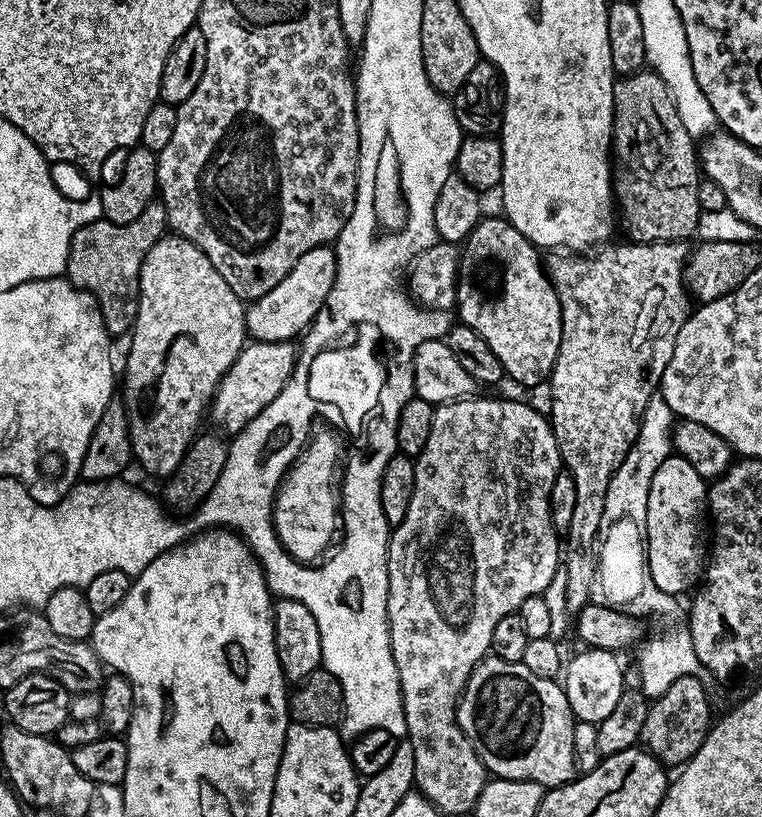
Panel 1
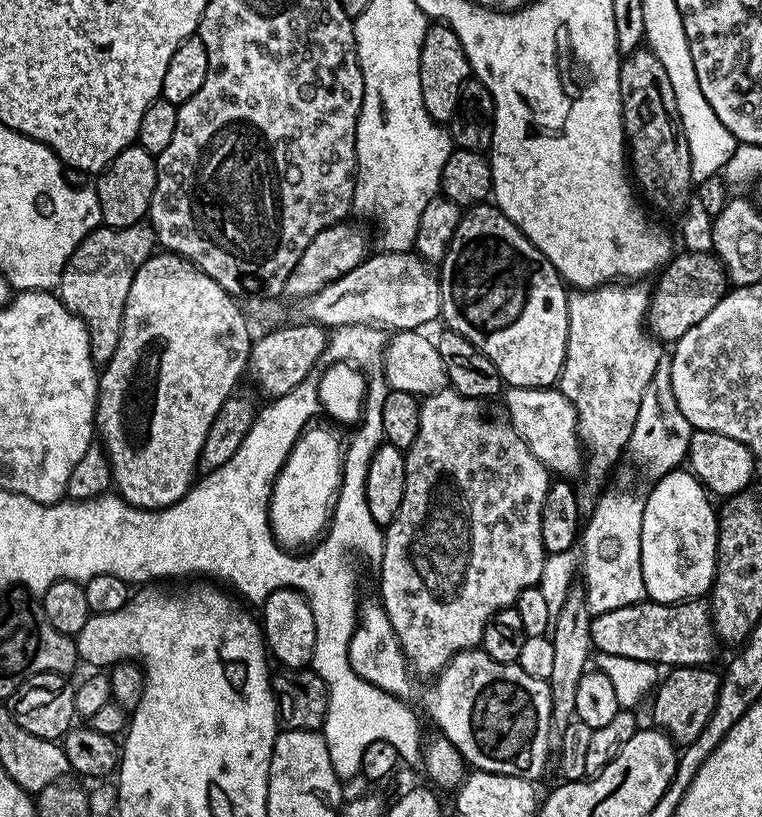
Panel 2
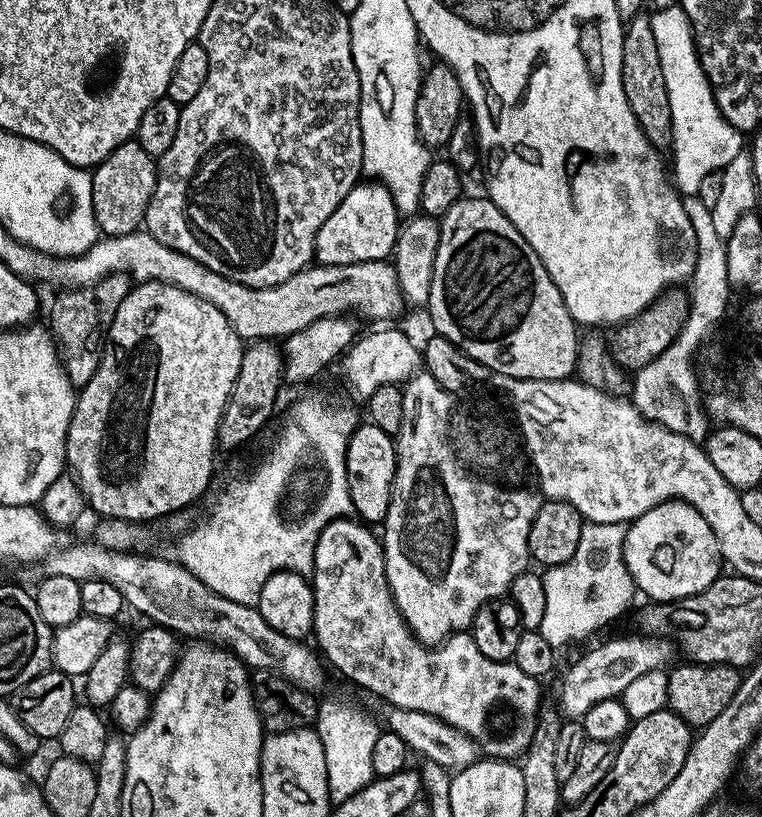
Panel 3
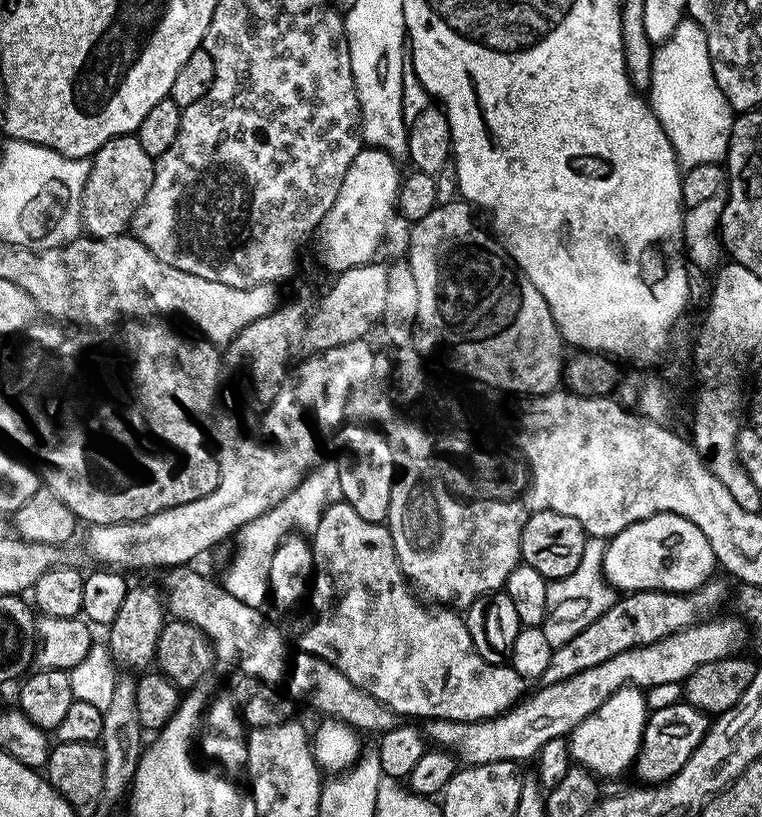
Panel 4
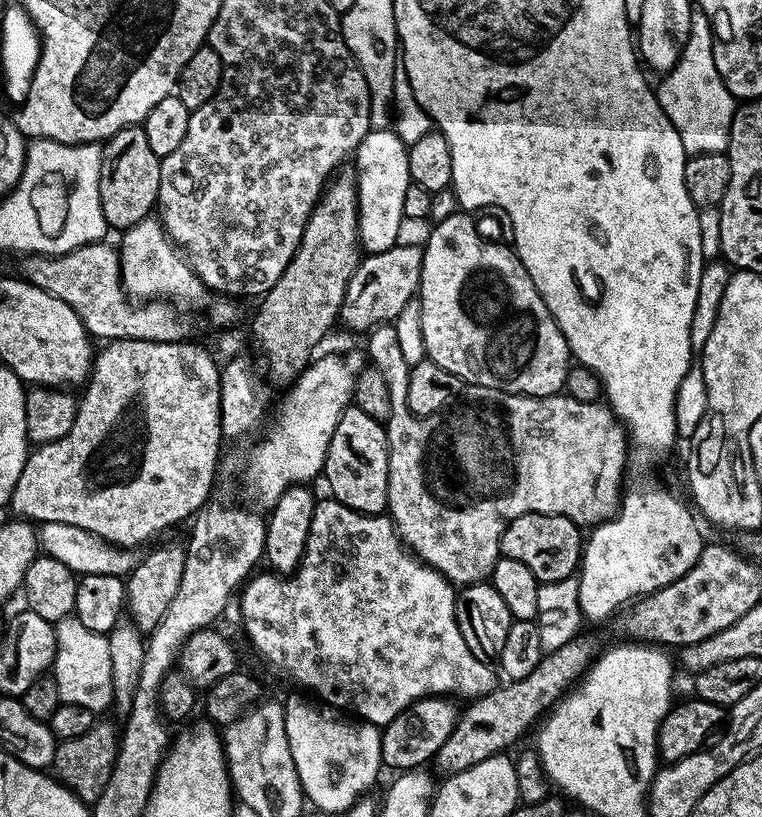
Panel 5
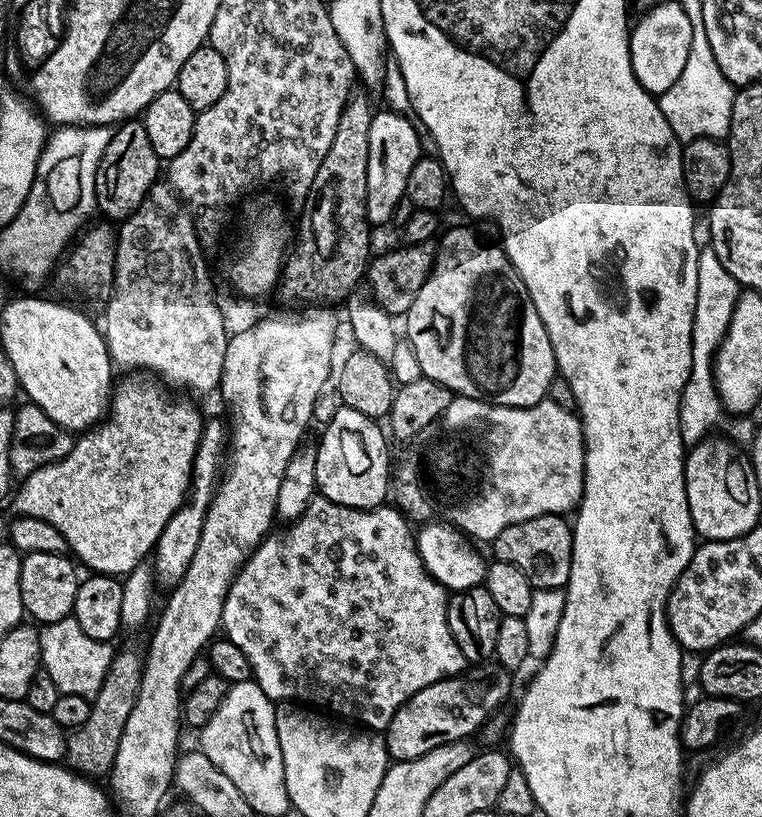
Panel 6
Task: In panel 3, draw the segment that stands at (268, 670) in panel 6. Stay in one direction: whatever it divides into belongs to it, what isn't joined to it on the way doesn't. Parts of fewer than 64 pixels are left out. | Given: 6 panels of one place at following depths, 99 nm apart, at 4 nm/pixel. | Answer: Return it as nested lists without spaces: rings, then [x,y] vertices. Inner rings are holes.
[[[337,518],[325,525],[317,538],[310,573],[312,591],[316,593],[314,640],[320,643],[319,651],[326,660],[328,655],[327,663],[332,663],[358,687],[381,696],[385,705],[418,710],[462,730],[485,757],[510,761],[523,757],[531,745],[542,709],[541,681],[522,674],[514,662],[486,658],[467,631],[455,633],[443,644],[432,647],[420,643],[394,602],[384,573],[384,546],[381,537],[372,532],[375,531],[359,519]]]

